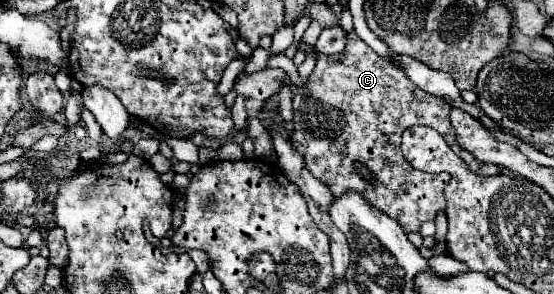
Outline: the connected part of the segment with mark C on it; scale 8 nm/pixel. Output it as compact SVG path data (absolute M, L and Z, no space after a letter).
M350 32L344 52L336 56L318 54L314 72L294 96L294 136L290 136L290 144L304 156L310 174L326 184L334 196L344 194L344 190L356 190L372 206L396 218L406 234L412 234L424 222L434 222L440 210L446 210L444 188L450 176L428 174L406 162L400 140L408 126L434 126L468 166L482 170L482 176L504 172L502 166L474 158L456 142L450 110L452 106L444 98L420 90L400 66L378 56L356 32Z

